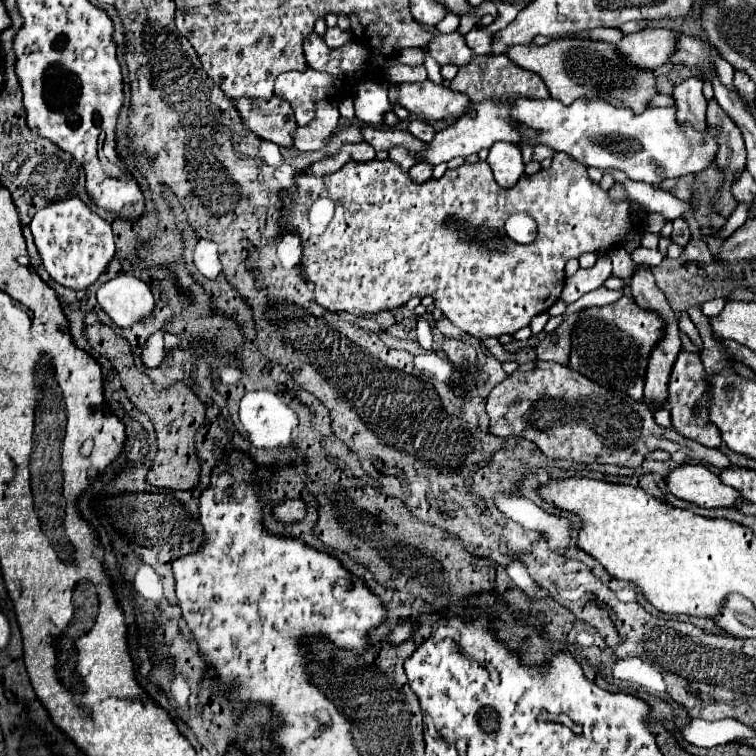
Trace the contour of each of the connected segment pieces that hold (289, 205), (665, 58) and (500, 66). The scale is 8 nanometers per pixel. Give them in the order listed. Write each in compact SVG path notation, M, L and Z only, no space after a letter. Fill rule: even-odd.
M557 153L553 157L553 163L549 169L541 169L539 173L535 175L523 175L515 187L509 187L509 189L503 189L495 183L493 179L493 171L491 167L485 163L485 161L479 161L475 165L461 165L459 169L447 169L445 175L441 179L429 179L427 183L413 183L409 179L407 173L401 173L391 161L379 161L379 159L373 159L373 161L367 161L367 163L357 163L357 161L349 161L345 163L337 173L333 175L327 175L327 177L315 177L315 175L305 175L301 173L297 177L297 193L293 193L289 199L283 199L283 207L287 211L291 211L289 215L281 215L281 223L285 229L293 229L301 235L303 239L303 275L307 281L313 281L315 283L315 299L319 305L327 307L329 311L347 311L351 315L365 315L365 313L381 313L381 311L397 311L399 307L403 307L411 297L427 297L431 295L435 299L435 307L441 309L441 313L453 323L457 325L461 331L465 331L467 335L475 337L475 339L489 339L489 337L501 337L505 333L513 335L515 331L519 331L521 327L527 327L529 321L539 315L539 313L545 313L551 309L551 305L559 299L561 291L563 291L563 285L565 285L565 275L563 275L563 267L569 259L573 257L581 257L583 253L603 253L603 251L613 251L621 245L625 245L625 237L631 233L631 231L637 231L641 229L643 225L643 219L639 219L631 207L629 201L621 201L621 203L613 203L609 197L607 197L607 191L603 191L597 183L593 183L589 177L587 177L587 167L583 167L581 163L575 163L575 159L571 159L567 153ZM319 197L329 197L333 203L335 203L335 215L333 215L333 221L327 225L327 229L323 233L311 233L311 231L303 231L305 227L305 221L307 221L307 215L309 215L309 209L313 205L315 199ZM517 213L525 213L529 215L535 223L537 223L537 237L533 243L527 243L527 245L521 245L521 243L515 243L511 237L507 237L505 233L505 221L511 217L511 215L517 215ZM339 231L355 231L355 245L339 245Z
M645 29L625 35L623 41L617 43L617 49L629 59L631 65L657 69L671 61L679 47L681 35L683 33L675 29Z
M481 55L471 59L471 63L459 67L457 77L451 81L451 89L465 93L473 103L483 103L483 99L507 99L513 103L519 95L529 99L549 99L549 91L543 79L511 63L507 55Z

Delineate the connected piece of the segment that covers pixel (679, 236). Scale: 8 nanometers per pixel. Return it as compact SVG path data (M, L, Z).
M679 217L679 219L675 219L673 221L673 237L671 237L675 243L679 243L679 245L687 245L687 241L691 239L691 235L689 235L689 225L687 225L687 221L683 219L683 217Z

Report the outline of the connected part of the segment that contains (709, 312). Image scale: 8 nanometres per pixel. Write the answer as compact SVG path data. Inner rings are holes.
M723 298L711 299L711 301L707 301L701 306L702 314L705 317L716 316L722 311L725 303L726 301Z

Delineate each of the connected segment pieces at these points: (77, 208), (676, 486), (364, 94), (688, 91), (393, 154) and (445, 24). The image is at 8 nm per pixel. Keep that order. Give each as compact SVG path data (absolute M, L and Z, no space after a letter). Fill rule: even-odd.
M57 201L39 209L31 221L31 233L45 271L67 289L81 291L91 287L115 257L111 225L93 215L81 201Z
M681 465L671 471L665 481L675 497L695 503L697 507L717 509L743 503L743 495L721 483L721 479L705 465Z
M367 81L359 85L359 95L355 99L355 115L365 125L381 125L385 113L393 111L387 99L387 83Z
M683 79L683 83L675 85L675 99L677 99L677 119L679 121L691 121L695 129L703 129L705 125L705 109L707 99L701 91L703 81L701 79Z
M393 147L393 149L389 151L389 159L391 159L395 165L399 165L403 171L409 171L411 165L417 163L417 159L409 157L409 153L407 153L405 149L401 149L401 147Z
M447 13L445 19L437 23L435 29L437 29L439 33L453 33L453 31L457 31L457 27L459 27L459 17L453 15L453 13Z

